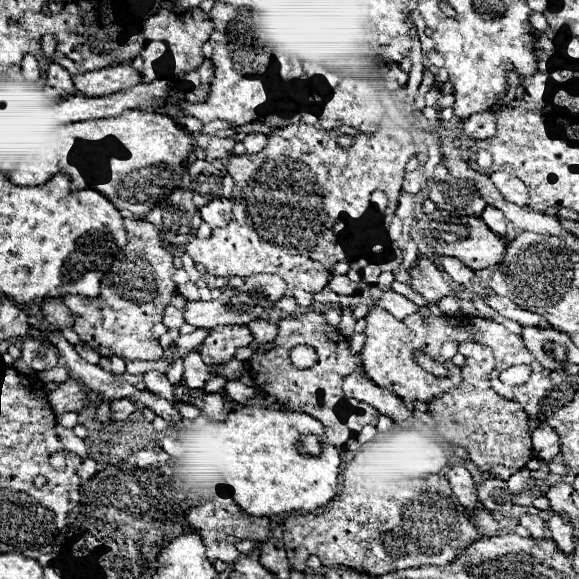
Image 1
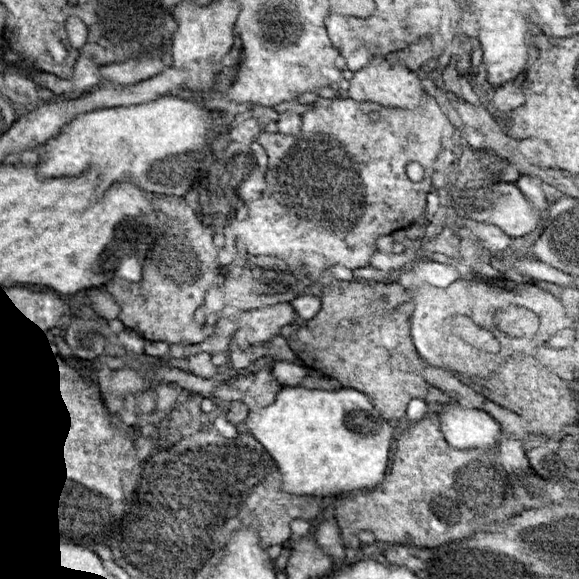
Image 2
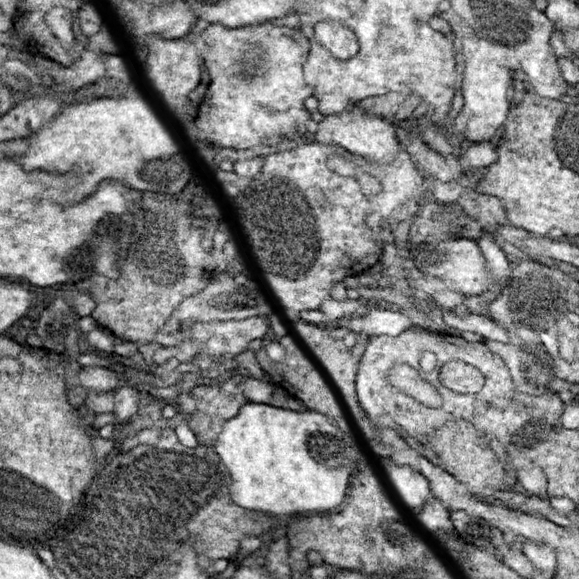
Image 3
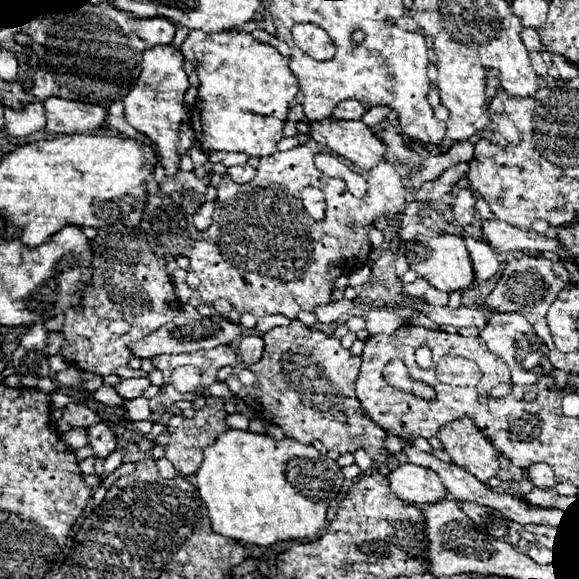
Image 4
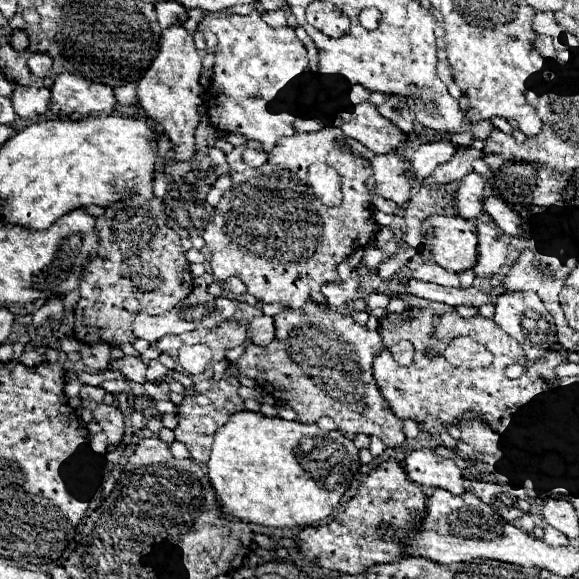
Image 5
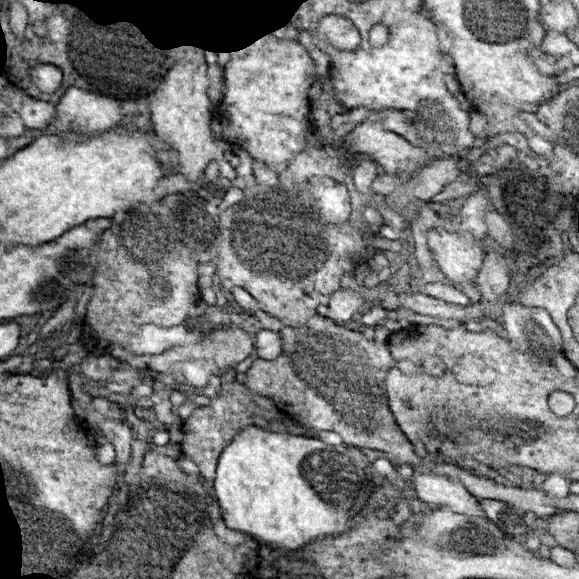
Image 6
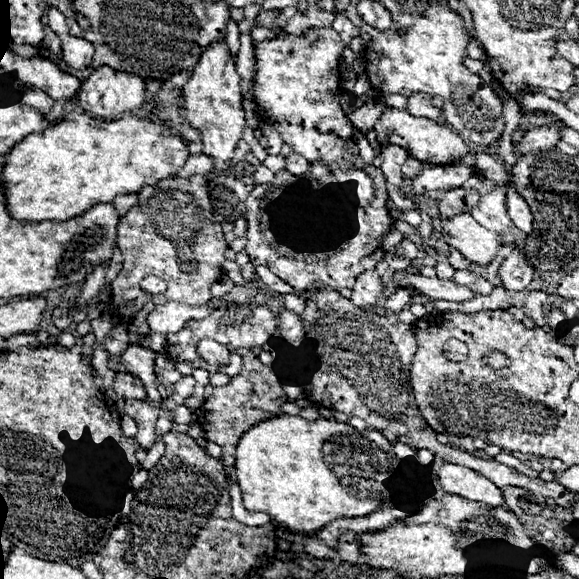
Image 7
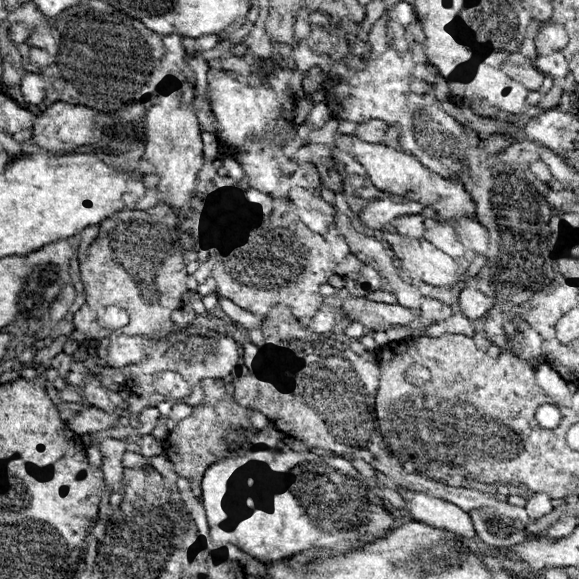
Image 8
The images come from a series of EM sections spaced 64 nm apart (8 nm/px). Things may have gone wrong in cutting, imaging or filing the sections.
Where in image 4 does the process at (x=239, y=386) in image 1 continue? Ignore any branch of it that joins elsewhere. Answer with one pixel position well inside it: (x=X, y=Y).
(x=241, y=422)

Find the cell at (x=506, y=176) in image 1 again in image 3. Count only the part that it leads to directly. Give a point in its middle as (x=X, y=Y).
(x=493, y=212)

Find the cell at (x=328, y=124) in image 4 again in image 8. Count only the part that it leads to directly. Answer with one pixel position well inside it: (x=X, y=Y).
(x=399, y=174)

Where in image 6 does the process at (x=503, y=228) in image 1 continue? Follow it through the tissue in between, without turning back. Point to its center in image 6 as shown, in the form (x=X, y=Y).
(x=493, y=280)

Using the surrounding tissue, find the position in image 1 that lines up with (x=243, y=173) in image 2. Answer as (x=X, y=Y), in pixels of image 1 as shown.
(x=206, y=193)

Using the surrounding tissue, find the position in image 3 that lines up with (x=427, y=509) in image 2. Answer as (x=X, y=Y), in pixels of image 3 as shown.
(x=383, y=535)

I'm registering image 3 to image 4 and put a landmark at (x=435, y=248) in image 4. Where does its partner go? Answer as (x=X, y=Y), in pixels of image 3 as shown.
(x=446, y=251)

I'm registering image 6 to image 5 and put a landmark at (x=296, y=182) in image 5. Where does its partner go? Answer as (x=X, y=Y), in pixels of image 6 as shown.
(x=305, y=196)

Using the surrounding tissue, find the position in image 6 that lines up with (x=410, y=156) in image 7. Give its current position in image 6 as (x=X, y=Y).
(x=380, y=171)

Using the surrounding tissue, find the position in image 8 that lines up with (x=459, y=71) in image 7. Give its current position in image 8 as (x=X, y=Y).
(x=416, y=97)

